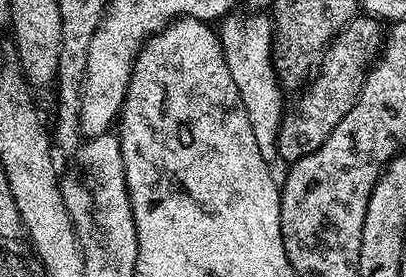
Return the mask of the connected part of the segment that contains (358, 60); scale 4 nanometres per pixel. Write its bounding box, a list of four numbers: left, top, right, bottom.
[276,17,385,164]

